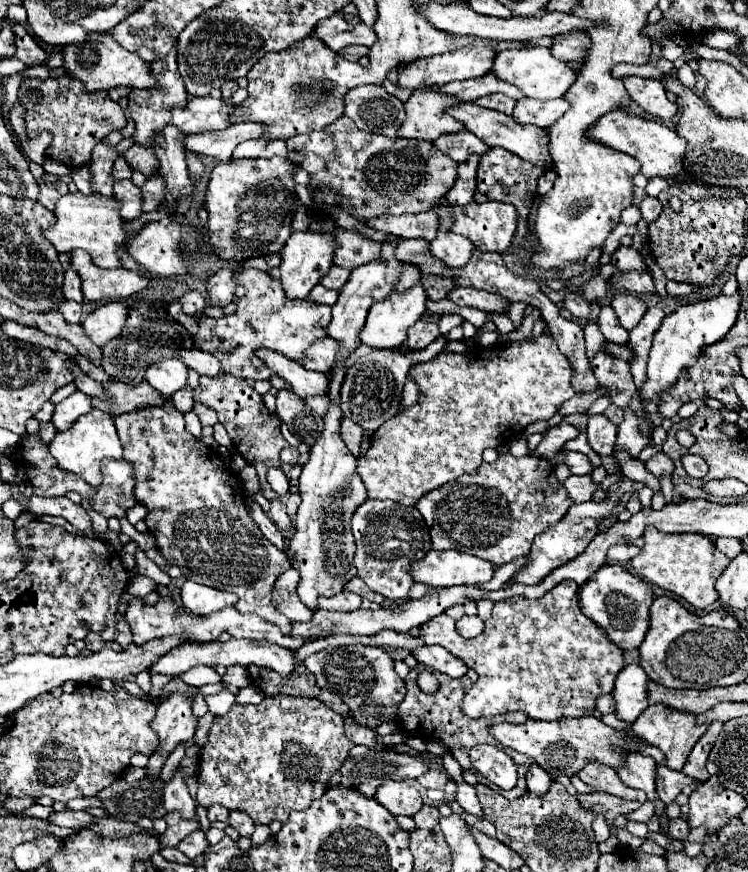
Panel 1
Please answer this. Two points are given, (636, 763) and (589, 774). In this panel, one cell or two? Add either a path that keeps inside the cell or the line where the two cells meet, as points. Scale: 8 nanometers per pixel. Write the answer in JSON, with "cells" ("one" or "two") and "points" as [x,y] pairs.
{"cells":"two","points":[[615,768],[624,785],[642,790],[646,793],[647,799]]}

